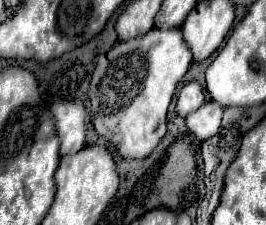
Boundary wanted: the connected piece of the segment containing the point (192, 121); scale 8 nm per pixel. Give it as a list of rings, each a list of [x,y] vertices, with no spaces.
[[[216,101],[204,103],[196,113],[190,113],[186,117],[188,131],[194,133],[200,141],[214,137],[220,131],[220,121],[222,121],[222,105],[218,105]]]

